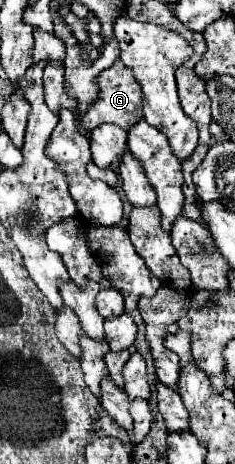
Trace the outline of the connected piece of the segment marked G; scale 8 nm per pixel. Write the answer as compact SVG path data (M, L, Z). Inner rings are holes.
M121 60L115 62L115 66L103 70L99 76L97 76L97 82L99 82L99 98L95 102L95 106L91 106L85 114L83 114L83 128L87 130L93 130L105 122L111 122L111 124L119 124L121 128L129 130L131 126L135 126L141 118L143 118L143 100L141 100L141 86L139 82L135 80L131 68L123 66Z

